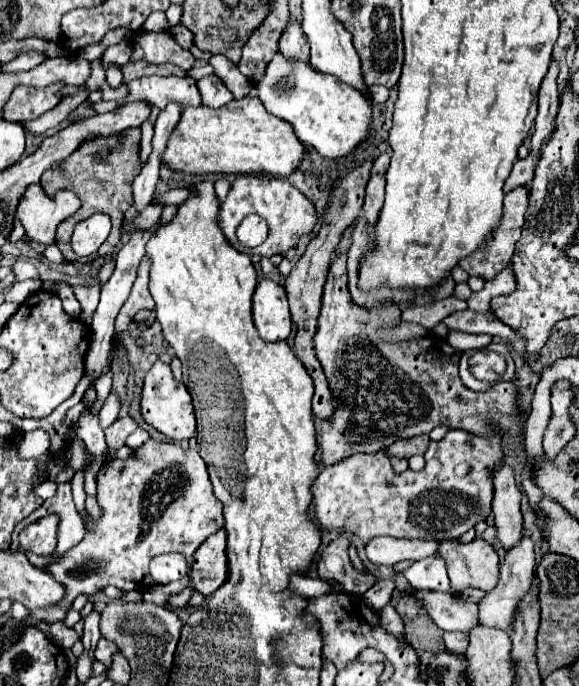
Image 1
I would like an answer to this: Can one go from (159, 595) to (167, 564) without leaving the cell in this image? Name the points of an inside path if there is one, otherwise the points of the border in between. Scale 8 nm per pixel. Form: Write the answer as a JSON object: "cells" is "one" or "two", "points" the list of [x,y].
{"cells":"two","points":[[151,583],[154,585],[168,584],[169,582],[180,580],[181,578],[183,578],[184,575],[186,575],[186,573],[189,572]]}

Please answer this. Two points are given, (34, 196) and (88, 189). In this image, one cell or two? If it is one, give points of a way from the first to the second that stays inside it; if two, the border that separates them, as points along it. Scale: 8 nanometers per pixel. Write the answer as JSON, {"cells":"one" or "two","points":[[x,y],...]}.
{"cells":"two","points":[[40,183],[40,185],[45,189],[46,193],[52,197],[58,192],[58,189],[60,189]]}

